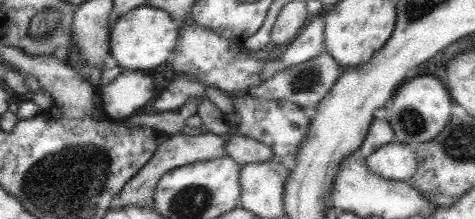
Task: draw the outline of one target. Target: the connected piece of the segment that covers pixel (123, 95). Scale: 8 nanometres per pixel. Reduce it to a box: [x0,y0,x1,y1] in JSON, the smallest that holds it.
[99,70,157,121]

